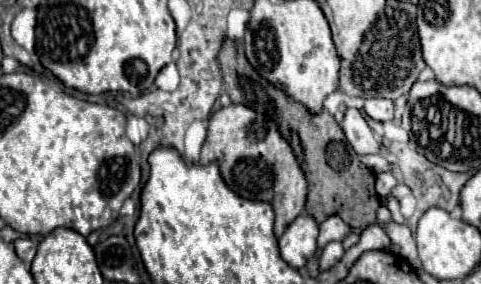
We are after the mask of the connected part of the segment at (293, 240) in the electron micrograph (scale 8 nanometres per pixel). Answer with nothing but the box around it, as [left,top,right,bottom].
[280,214,318,268]

